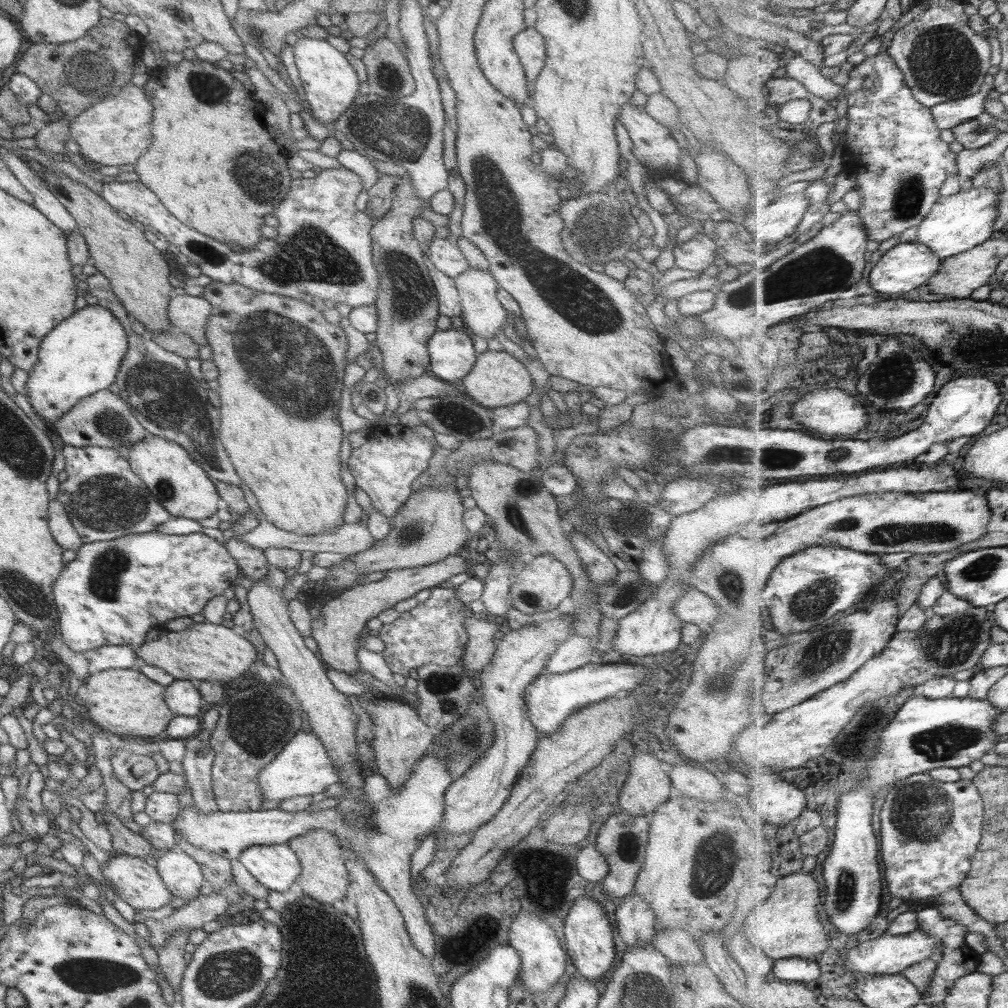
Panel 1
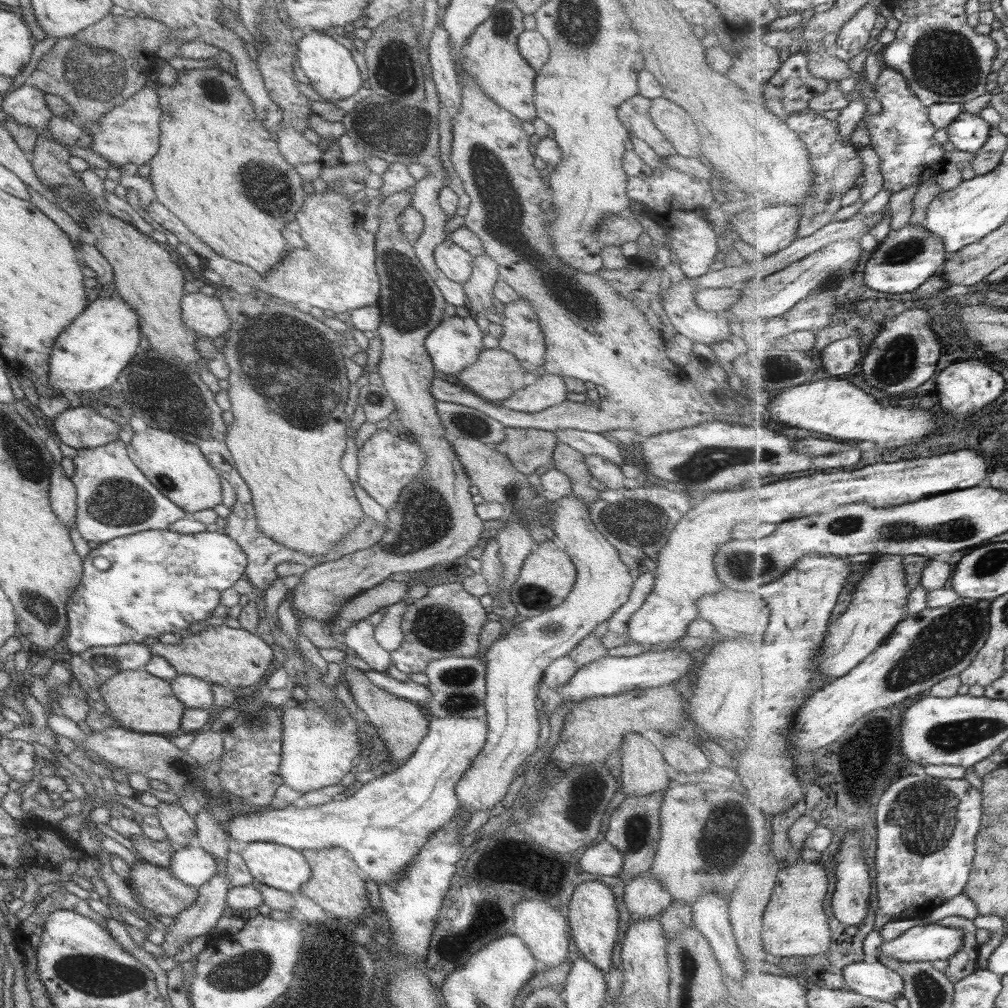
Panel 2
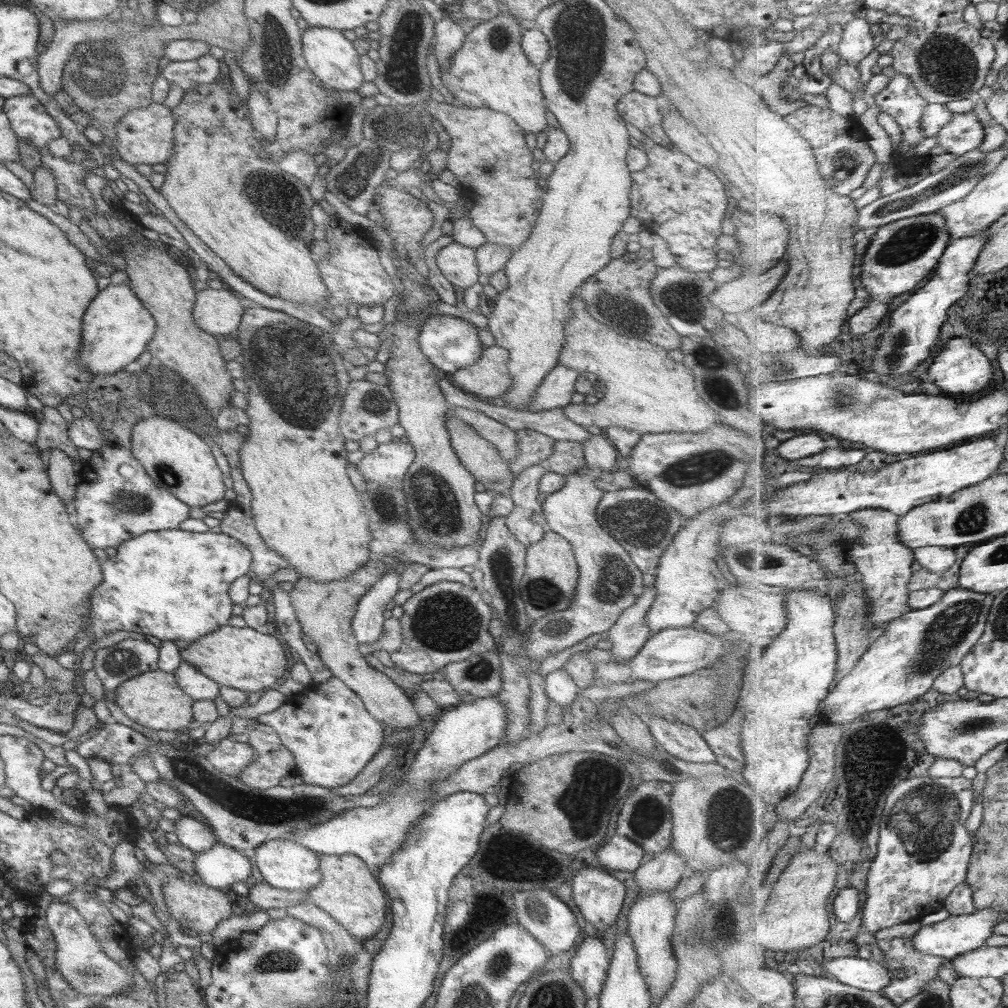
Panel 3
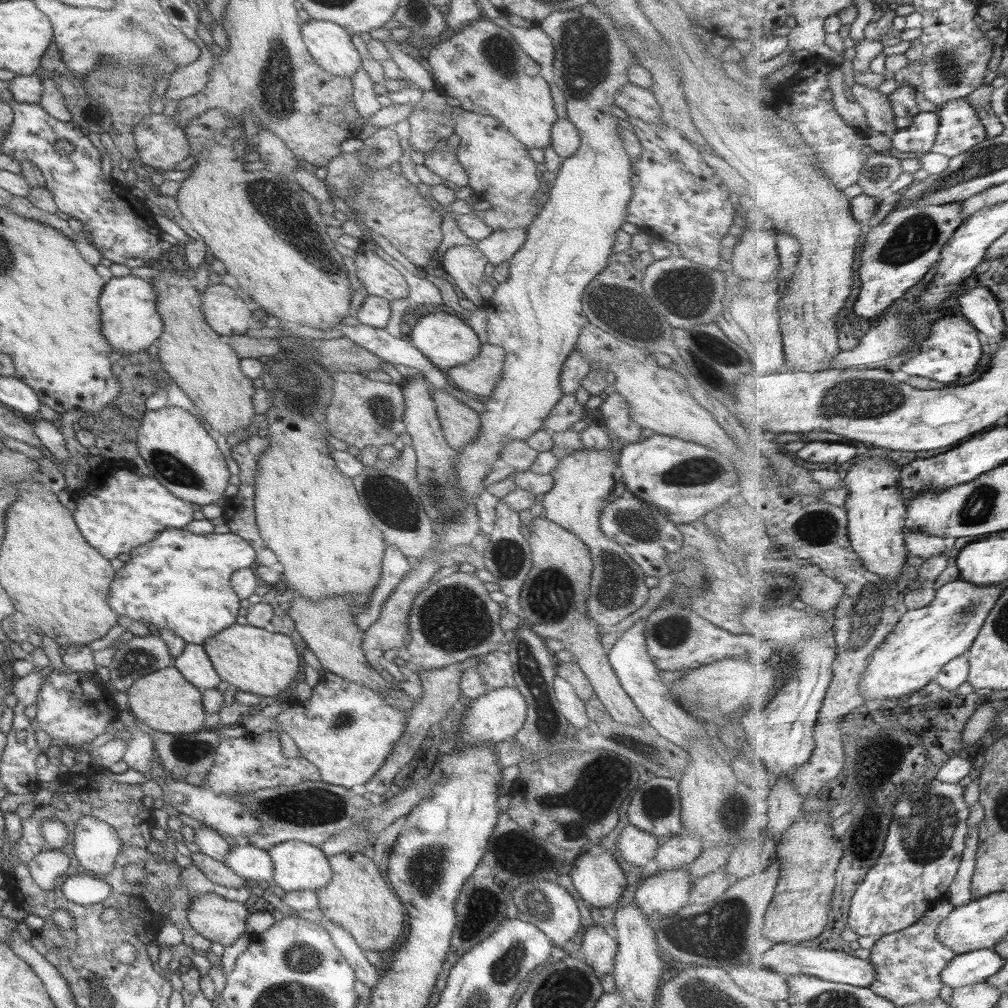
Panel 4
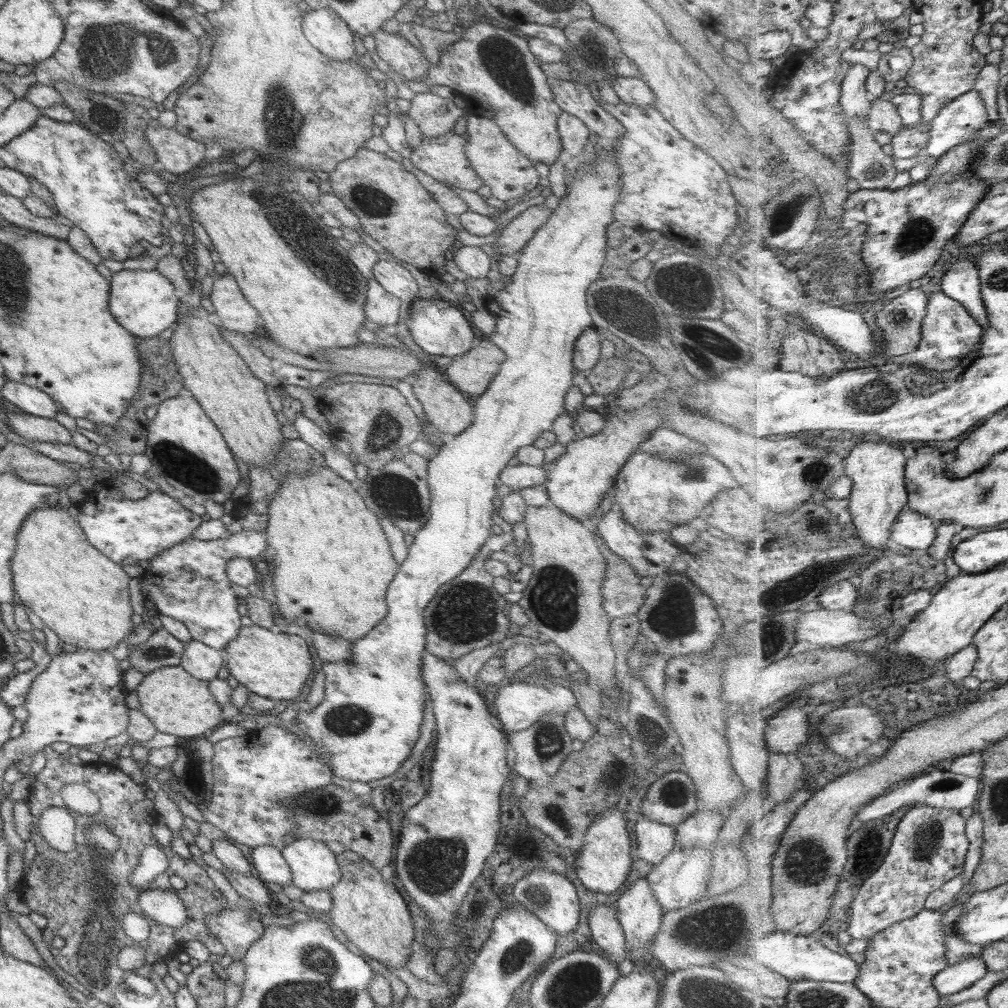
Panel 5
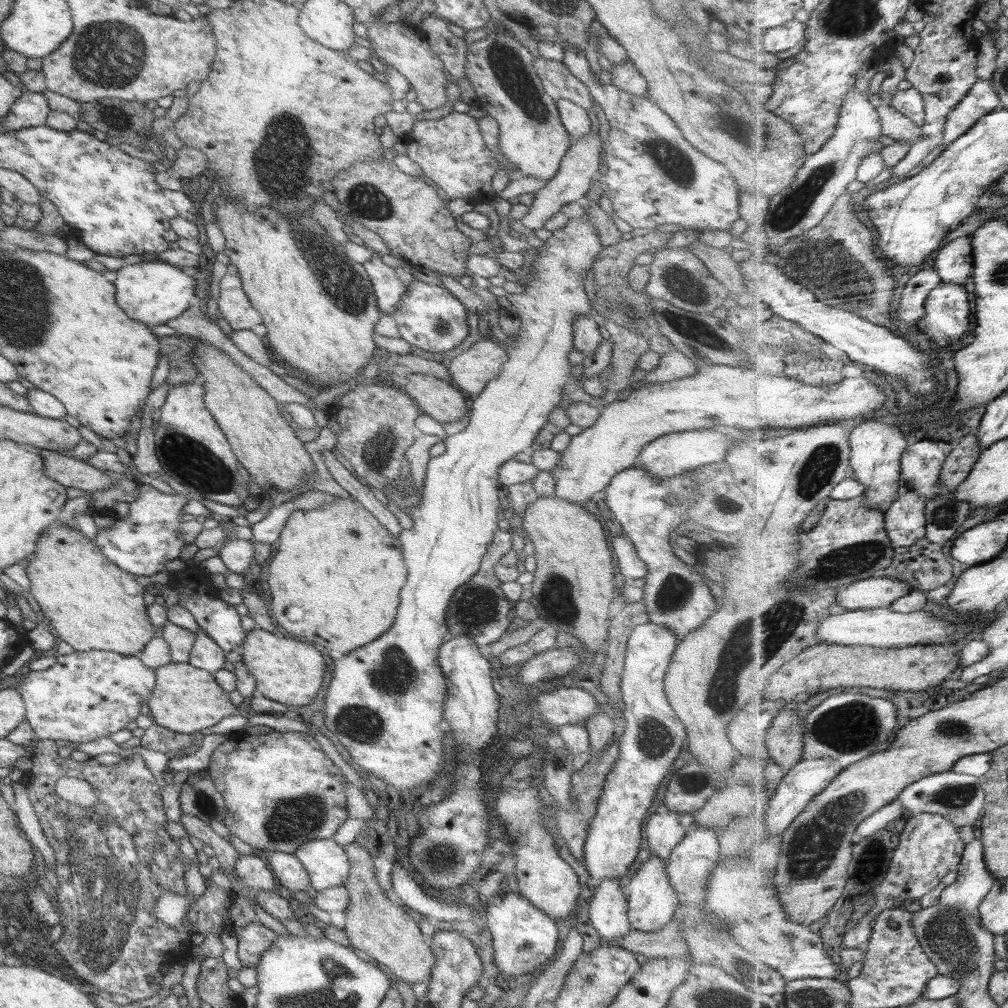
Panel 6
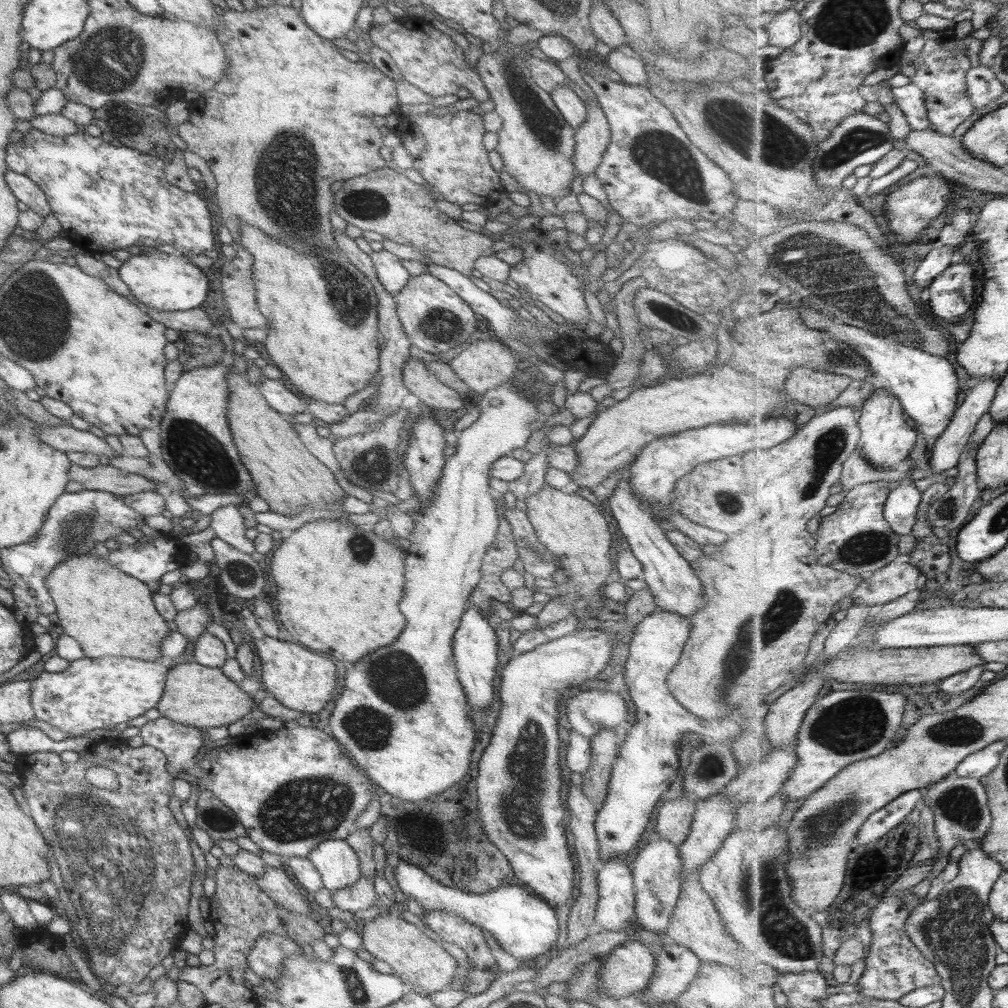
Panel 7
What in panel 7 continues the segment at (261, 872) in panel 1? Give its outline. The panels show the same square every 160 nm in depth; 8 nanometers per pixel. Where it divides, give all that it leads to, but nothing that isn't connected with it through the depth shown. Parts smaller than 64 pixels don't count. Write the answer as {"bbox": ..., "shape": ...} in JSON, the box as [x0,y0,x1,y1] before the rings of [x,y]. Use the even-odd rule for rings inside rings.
{"bbox":[306,840,359,892],"shape":[[[325,840],[306,857],[319,874],[321,888],[329,892],[347,887],[359,879],[355,852],[344,840]]]}

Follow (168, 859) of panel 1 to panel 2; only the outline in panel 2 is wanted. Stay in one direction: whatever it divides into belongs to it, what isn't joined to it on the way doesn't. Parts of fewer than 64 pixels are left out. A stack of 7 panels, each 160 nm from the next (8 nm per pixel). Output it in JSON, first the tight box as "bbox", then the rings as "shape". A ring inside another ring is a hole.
{"bbox":[167,845,217,889],"shape":[[[192,845],[175,850],[167,870],[177,882],[197,889],[217,873],[217,864],[207,852]]]}

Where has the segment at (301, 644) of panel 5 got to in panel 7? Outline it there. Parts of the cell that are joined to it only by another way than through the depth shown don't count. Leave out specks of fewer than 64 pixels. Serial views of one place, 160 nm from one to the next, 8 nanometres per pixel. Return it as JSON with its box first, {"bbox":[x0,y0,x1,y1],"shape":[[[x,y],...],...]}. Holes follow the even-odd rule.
{"bbox":[253,636,338,724],"shape":[[[269,636],[253,639],[253,650],[261,663],[260,685],[263,684],[267,692],[258,705],[258,710],[263,714],[286,724],[299,718],[299,712],[321,712],[323,706],[338,694],[335,667],[327,656],[311,652],[297,643],[283,642]]]}

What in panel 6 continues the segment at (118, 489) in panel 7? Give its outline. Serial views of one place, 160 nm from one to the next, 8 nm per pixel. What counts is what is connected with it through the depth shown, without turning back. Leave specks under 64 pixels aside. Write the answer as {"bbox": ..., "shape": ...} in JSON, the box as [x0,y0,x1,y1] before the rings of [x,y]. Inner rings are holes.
{"bbox":[38,450,113,494],"shape":[[[40,450],[38,453],[43,462],[43,476],[49,478],[63,488],[84,490],[88,494],[98,490],[107,490],[113,485],[113,480],[91,468],[85,462],[79,462],[71,456],[63,455],[56,451]]]}

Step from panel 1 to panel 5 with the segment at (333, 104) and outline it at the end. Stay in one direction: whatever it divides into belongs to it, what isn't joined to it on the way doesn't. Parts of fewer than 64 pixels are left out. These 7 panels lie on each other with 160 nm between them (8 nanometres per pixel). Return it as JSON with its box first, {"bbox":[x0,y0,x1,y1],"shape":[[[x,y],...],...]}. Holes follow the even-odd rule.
{"bbox":[300,10,355,61],"shape":[[[307,10],[301,17],[300,27],[309,44],[323,56],[336,61],[355,56],[351,30],[331,10]]]}

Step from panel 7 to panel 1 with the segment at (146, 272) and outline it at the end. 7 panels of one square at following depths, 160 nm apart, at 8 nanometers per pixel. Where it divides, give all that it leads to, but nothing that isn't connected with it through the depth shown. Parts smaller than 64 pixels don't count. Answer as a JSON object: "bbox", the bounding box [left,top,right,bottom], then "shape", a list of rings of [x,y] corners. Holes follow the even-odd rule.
{"bbox":[25,304,127,423],"shape":[[[96,304],[75,310],[41,339],[37,363],[25,382],[27,402],[44,423],[52,423],[85,396],[106,390],[115,381],[125,351],[127,336],[109,309]]]}

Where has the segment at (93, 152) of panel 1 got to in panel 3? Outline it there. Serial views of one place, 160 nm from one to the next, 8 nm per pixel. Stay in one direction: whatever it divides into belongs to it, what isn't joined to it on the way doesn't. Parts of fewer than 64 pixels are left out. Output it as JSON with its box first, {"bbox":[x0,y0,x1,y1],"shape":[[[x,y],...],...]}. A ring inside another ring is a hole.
{"bbox":[112,103,174,165],"shape":[[[161,103],[148,104],[145,108],[134,108],[126,112],[116,124],[113,132],[112,145],[117,150],[119,158],[130,165],[159,164],[166,162],[171,156],[173,144],[174,120],[170,109],[165,108]]]}

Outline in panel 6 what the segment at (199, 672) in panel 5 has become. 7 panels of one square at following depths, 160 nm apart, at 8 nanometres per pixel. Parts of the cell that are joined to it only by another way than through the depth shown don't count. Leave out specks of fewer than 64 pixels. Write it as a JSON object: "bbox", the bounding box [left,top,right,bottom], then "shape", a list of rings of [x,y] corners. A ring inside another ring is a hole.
{"bbox":[187,628,224,673],"shape":[[[198,628],[194,633],[195,640],[187,663],[210,673],[221,669],[224,662],[224,650],[221,650],[203,629]]]}

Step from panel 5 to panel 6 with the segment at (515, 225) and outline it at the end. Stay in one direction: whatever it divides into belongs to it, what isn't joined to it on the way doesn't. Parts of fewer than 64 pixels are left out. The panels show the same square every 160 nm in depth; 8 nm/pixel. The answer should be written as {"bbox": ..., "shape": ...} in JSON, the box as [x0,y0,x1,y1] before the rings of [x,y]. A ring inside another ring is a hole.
{"bbox":[519,131,601,230],"shape":[[[590,131],[575,140],[568,147],[565,155],[561,157],[557,172],[547,181],[545,186],[539,188],[534,193],[533,201],[528,206],[529,210],[519,222],[528,229],[537,230],[544,225],[544,222],[557,211],[561,206],[571,202],[580,202],[585,197],[585,192],[593,178],[597,177],[597,166],[599,166],[599,151],[601,150],[601,140],[597,133]]]}

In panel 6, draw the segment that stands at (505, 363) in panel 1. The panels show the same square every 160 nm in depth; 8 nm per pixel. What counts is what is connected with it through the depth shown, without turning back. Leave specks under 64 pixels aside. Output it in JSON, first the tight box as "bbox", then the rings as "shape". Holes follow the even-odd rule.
{"bbox":[445,338,507,396],"shape":[[[491,338],[478,339],[461,354],[457,354],[451,361],[446,362],[445,369],[449,372],[451,384],[465,395],[477,396],[485,384],[497,377],[501,365],[507,361],[507,354],[503,345],[492,341]]]}

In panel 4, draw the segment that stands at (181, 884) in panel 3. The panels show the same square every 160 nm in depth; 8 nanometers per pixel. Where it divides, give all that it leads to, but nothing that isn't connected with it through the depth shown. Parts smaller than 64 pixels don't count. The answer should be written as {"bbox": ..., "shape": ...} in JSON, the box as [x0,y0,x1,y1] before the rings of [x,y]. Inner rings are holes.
{"bbox":[187,894,249,947],"shape":[[[217,894],[193,896],[187,908],[191,928],[222,947],[231,946],[244,933],[249,916],[242,902],[224,900]]]}

